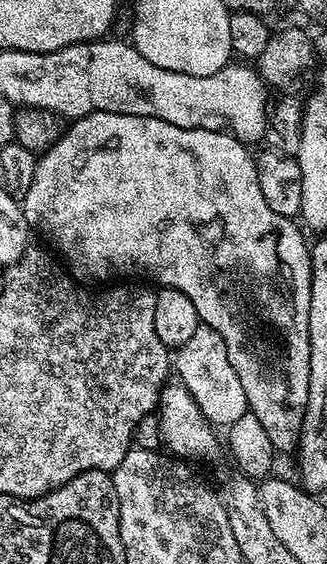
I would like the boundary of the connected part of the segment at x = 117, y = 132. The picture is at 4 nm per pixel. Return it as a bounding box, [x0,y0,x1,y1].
[20,113,311,452]

